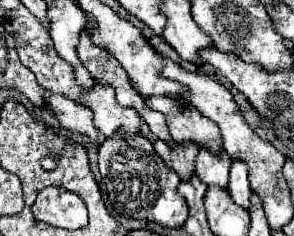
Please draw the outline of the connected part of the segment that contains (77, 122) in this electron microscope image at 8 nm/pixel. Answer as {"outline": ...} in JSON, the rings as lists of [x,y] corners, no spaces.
{"outline":[[[52,94],[48,98],[48,104],[54,110],[56,118],[60,120],[62,130],[82,132],[82,134],[90,136],[92,140],[98,140],[100,132],[94,128],[88,108],[82,108],[80,104],[74,104],[74,100],[70,100],[66,96],[60,96],[60,94]]]}

